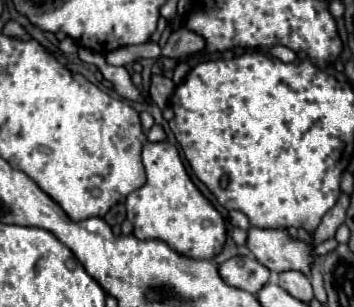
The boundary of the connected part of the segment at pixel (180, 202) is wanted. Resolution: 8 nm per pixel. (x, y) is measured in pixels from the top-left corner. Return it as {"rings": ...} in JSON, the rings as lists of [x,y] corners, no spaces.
{"rings":[[[167,142],[147,144],[143,148],[143,166],[147,174],[145,186],[127,196],[127,220],[133,224],[133,234],[139,240],[161,240],[193,260],[213,260],[227,240],[225,218],[187,176],[177,148]]]}

